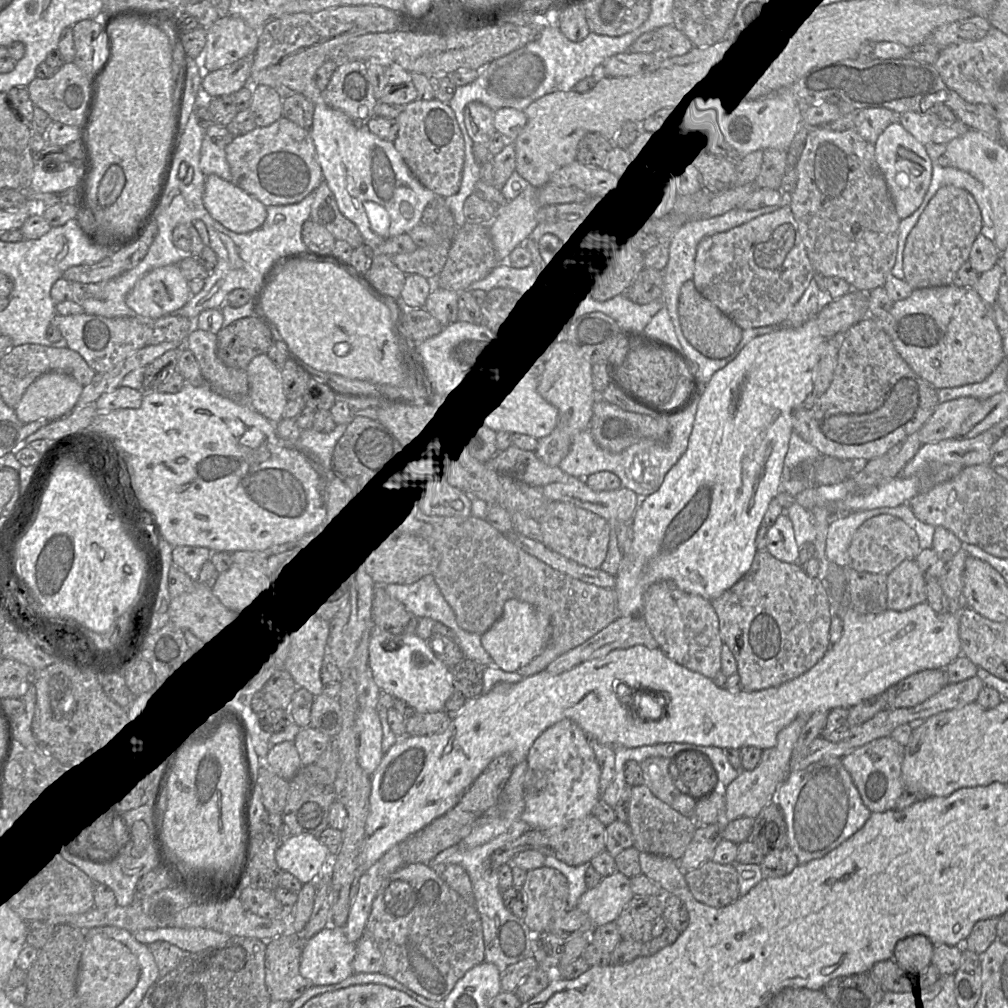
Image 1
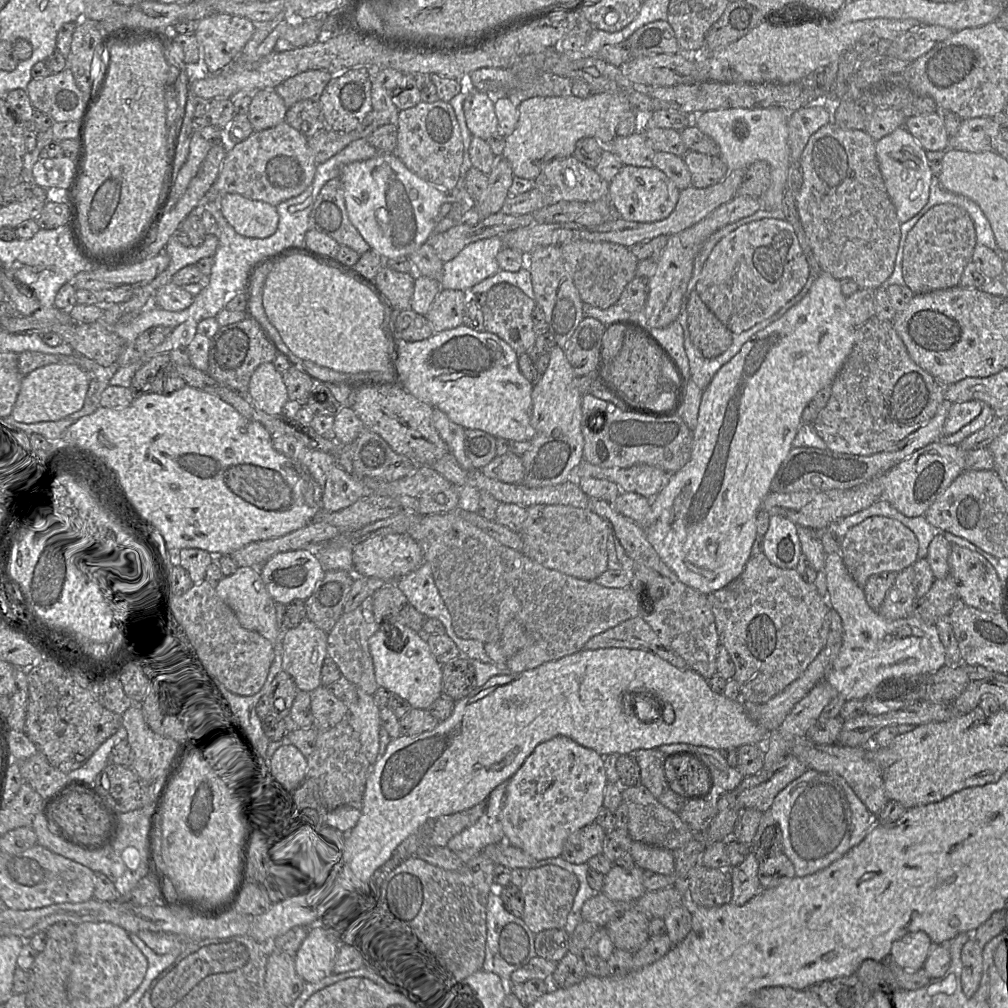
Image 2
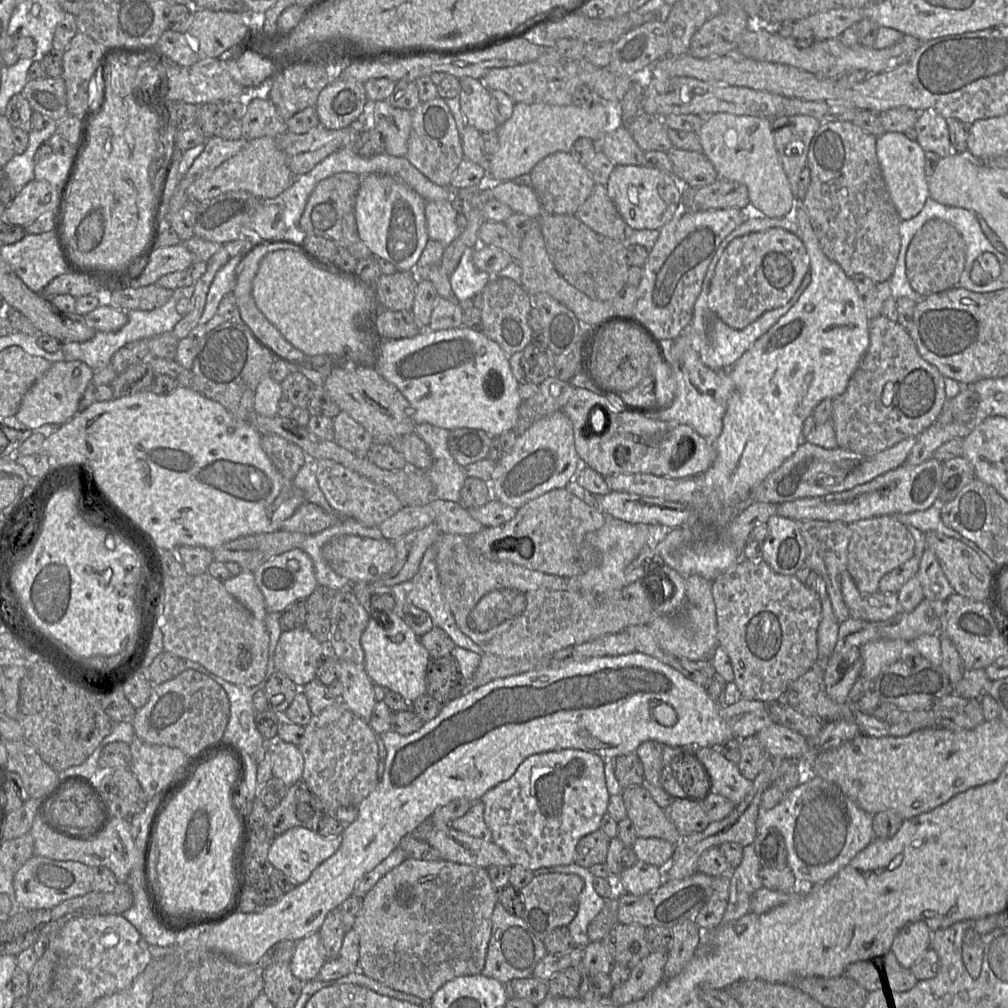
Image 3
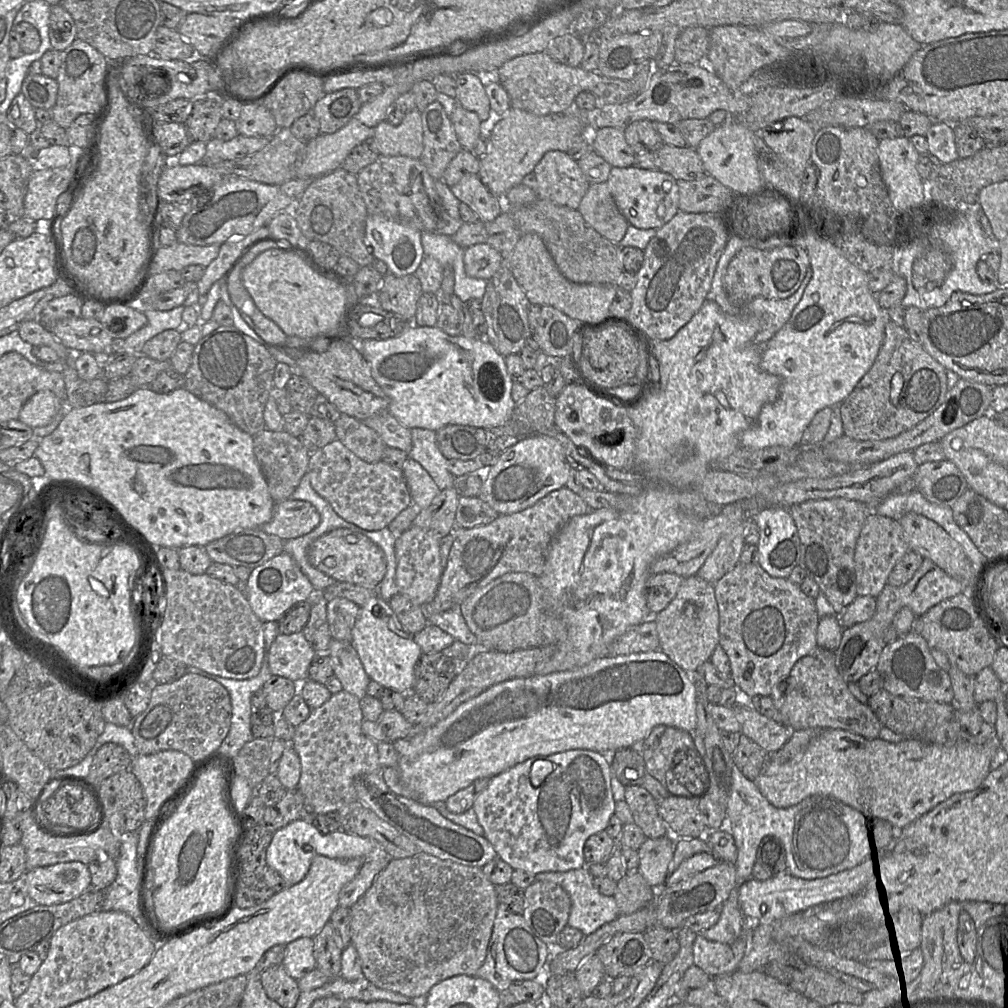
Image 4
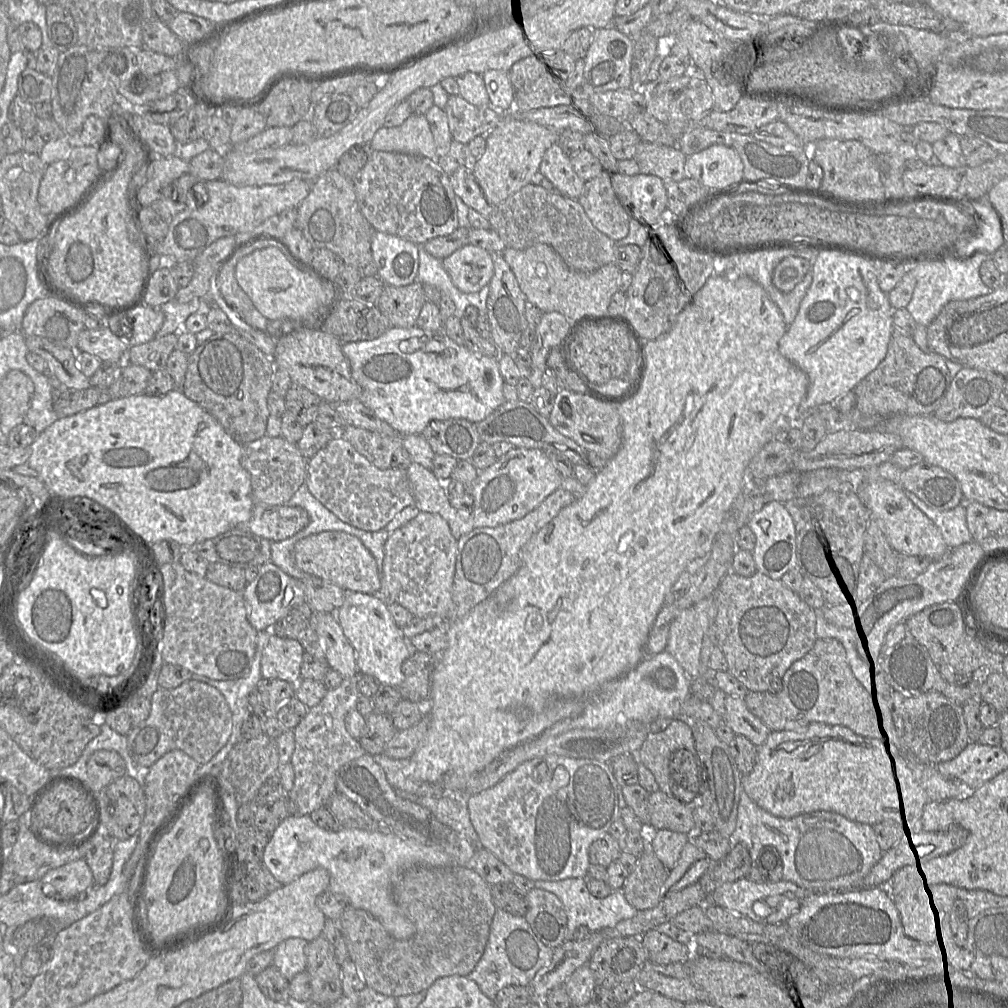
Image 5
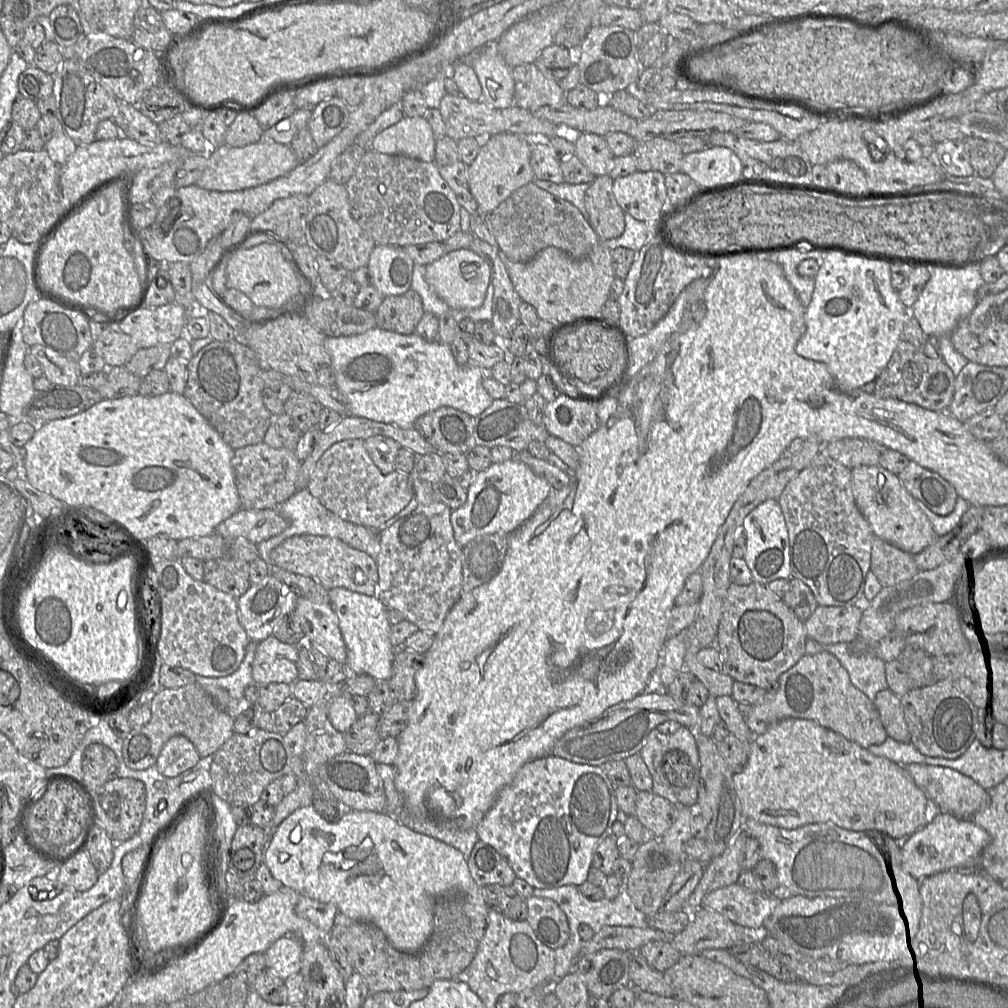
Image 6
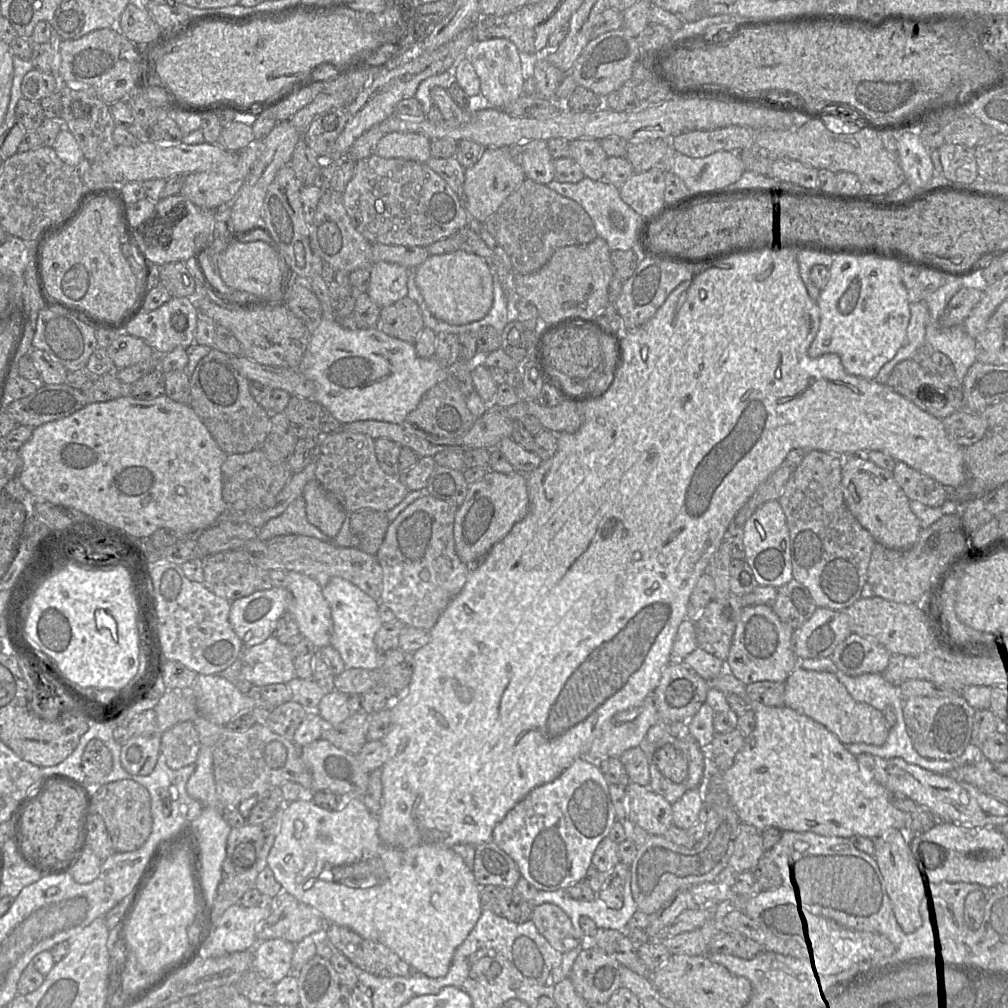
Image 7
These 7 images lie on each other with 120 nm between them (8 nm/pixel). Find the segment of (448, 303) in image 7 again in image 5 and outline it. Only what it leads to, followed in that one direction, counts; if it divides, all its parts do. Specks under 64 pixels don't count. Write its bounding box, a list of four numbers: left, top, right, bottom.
[442,244,494,293]

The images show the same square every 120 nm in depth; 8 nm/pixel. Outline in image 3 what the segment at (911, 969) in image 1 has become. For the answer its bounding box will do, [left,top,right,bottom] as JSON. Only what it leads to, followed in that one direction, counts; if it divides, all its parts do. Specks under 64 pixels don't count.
[891,921,931,968]

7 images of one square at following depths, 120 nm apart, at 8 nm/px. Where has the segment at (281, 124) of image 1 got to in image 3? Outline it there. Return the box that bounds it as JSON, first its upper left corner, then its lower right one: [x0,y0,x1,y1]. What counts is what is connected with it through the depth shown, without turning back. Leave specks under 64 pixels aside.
[187,137,295,203]

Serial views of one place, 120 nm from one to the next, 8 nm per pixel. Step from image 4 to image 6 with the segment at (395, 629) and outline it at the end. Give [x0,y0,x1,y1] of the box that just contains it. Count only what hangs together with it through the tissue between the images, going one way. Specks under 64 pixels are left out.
[328,587,396,682]

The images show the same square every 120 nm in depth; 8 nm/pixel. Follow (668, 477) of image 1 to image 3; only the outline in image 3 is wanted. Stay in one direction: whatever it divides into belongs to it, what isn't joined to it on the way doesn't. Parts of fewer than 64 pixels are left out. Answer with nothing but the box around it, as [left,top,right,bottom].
[681,204,870,581]

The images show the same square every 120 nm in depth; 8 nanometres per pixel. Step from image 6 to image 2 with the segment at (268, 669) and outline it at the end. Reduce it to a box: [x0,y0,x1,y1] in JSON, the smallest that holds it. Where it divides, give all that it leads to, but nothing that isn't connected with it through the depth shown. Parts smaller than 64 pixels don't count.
[282,618,327,692]

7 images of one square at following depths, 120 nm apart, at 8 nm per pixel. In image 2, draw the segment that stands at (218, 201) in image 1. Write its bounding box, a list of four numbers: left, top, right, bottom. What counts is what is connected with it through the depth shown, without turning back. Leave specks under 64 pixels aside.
[219,193,278,239]

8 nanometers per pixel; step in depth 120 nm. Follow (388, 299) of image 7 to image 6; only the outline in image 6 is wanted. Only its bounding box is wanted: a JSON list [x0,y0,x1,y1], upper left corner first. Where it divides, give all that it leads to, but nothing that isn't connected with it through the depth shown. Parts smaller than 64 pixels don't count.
[367,245,413,296]

